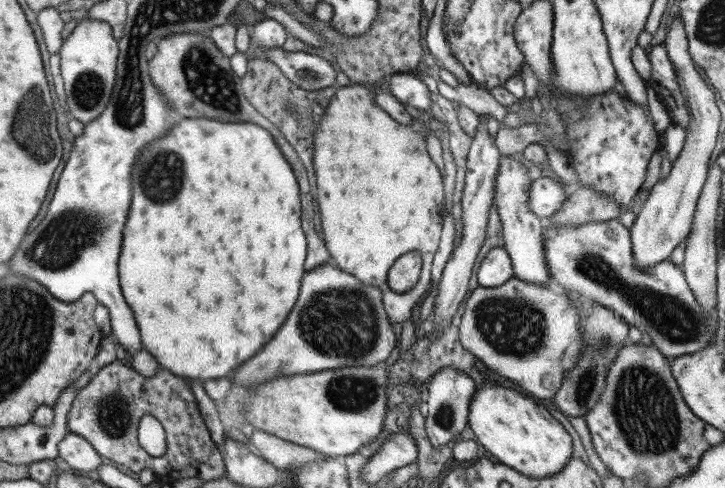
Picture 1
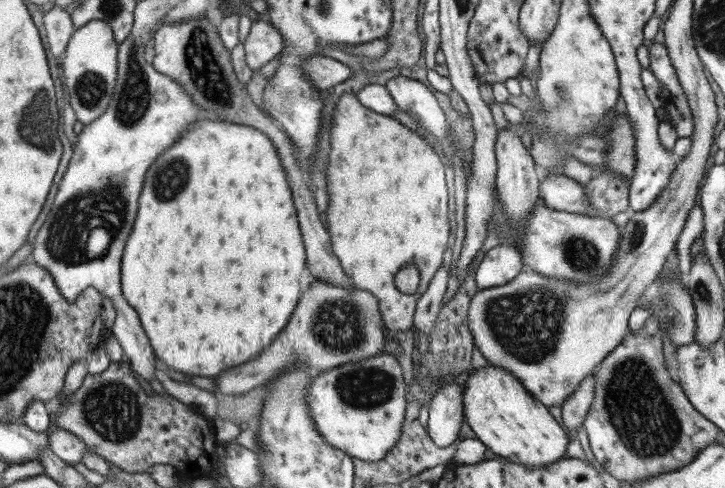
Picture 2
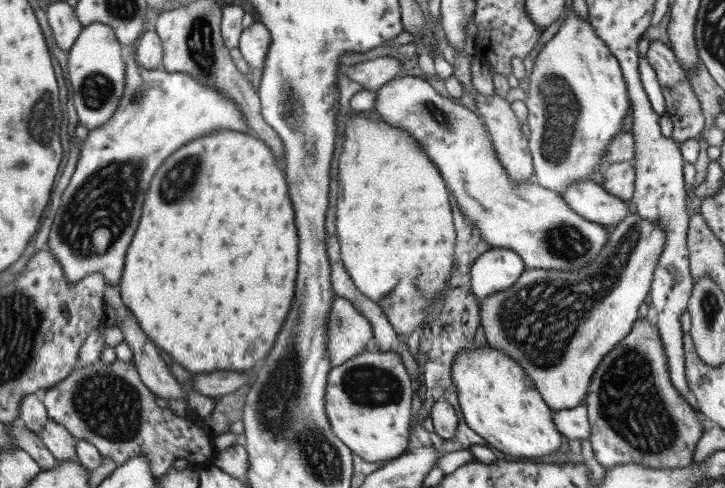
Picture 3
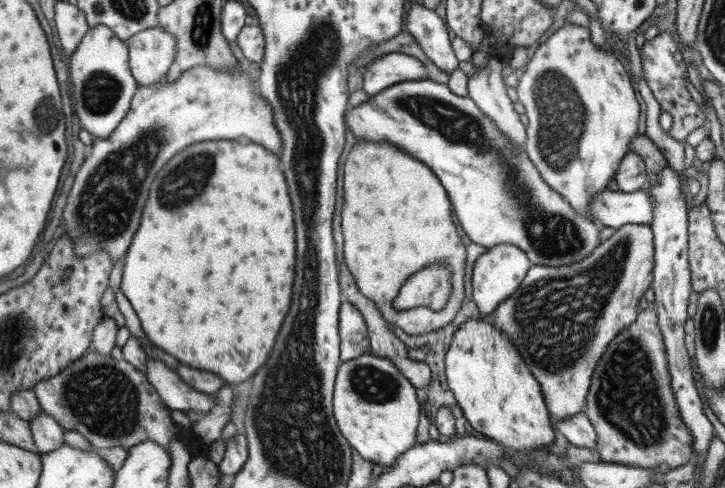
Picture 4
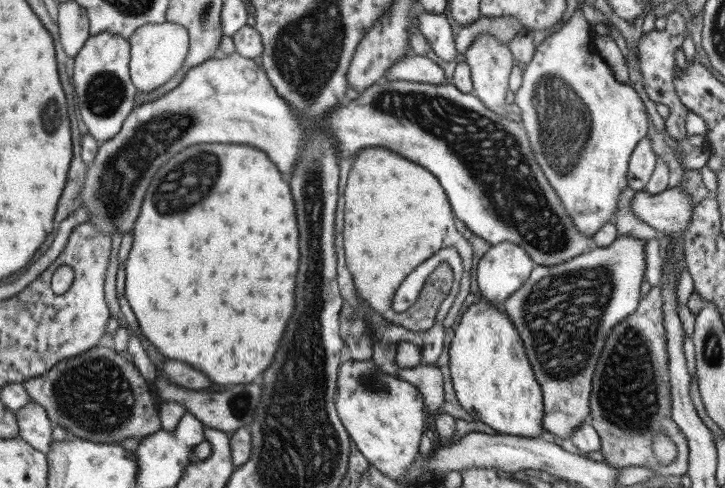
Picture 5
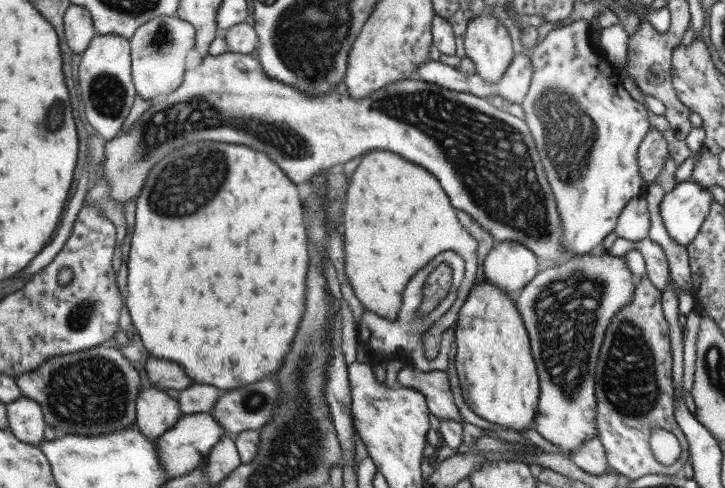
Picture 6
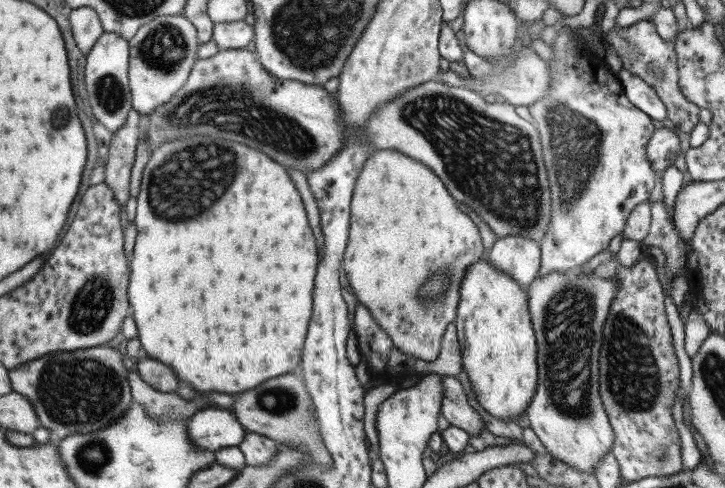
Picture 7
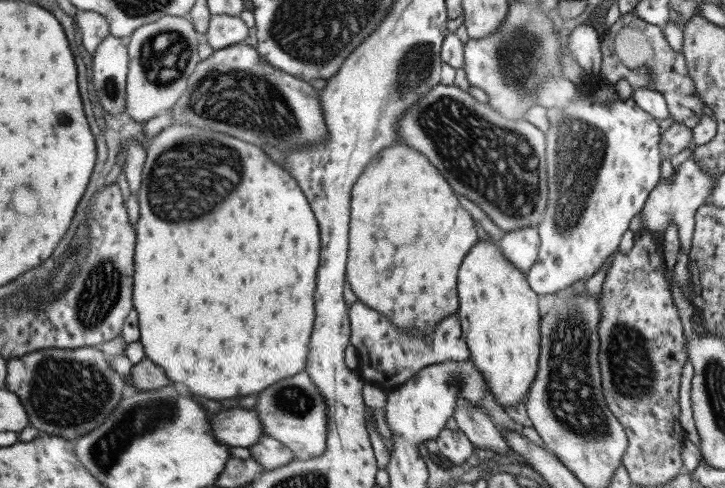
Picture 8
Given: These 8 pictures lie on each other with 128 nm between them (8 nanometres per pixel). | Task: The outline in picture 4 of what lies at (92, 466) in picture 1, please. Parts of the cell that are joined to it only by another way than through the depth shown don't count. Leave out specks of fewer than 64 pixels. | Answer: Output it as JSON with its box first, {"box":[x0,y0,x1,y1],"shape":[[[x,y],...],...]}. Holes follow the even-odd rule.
{"box":[28,411,64,453],"shape":[[[42,411],[28,421],[28,427],[39,453],[51,452],[64,443],[64,428]]]}

